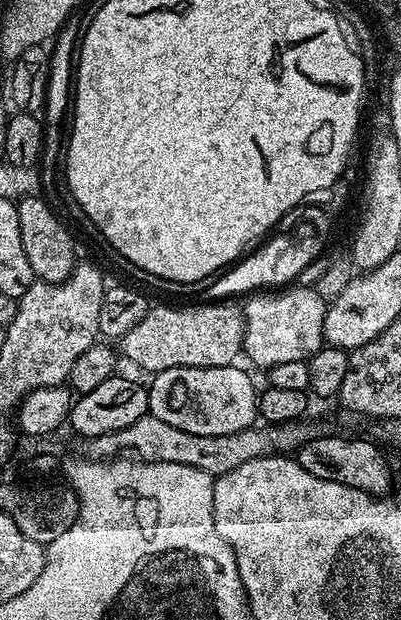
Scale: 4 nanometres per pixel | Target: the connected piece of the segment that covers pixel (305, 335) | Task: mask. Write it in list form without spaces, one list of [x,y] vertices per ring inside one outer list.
[[[291,284],[286,288],[276,289],[274,292],[255,292],[242,303],[243,323],[243,354],[255,366],[270,368],[277,364],[287,364],[289,360],[306,362],[325,345],[323,340],[323,311],[324,299],[310,285],[299,286]]]

